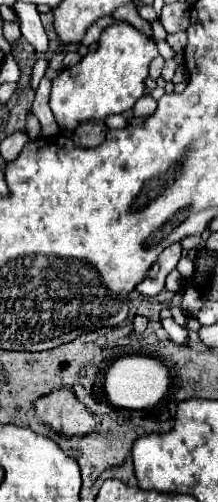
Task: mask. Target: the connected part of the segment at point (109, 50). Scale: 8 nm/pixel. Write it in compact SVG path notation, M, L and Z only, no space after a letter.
M118 21L106 27L100 35L98 49L74 67L64 69L52 81L50 109L56 117L56 123L62 129L74 131L82 121L106 119L114 113L126 113L134 107L136 99L146 93L144 79L148 77L148 65L158 55L156 43L134 29L132 25Z

